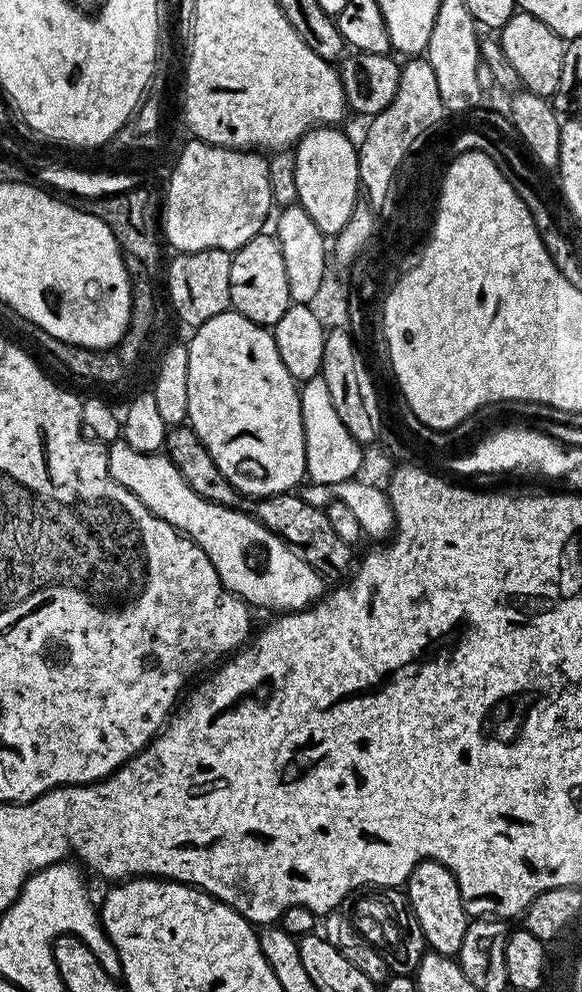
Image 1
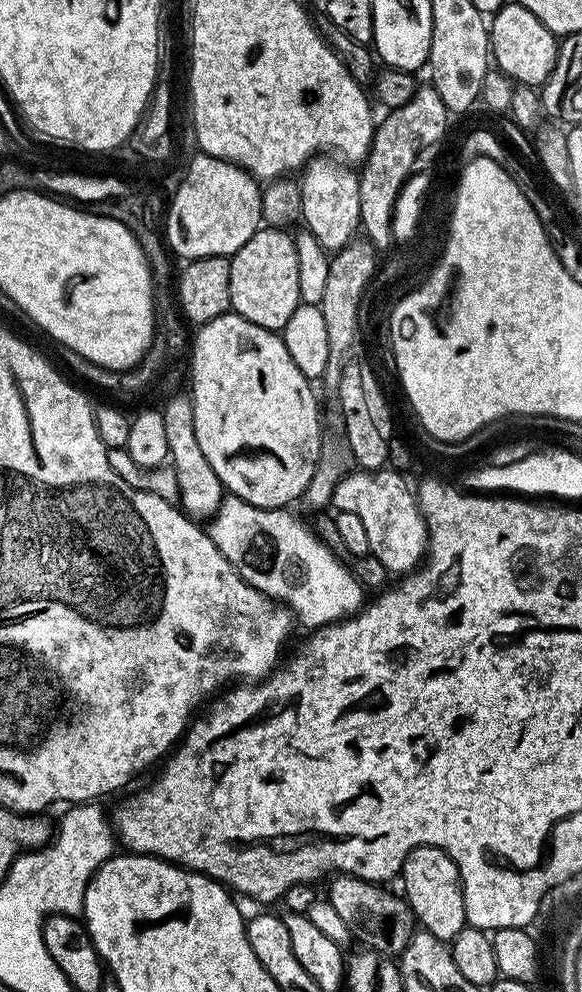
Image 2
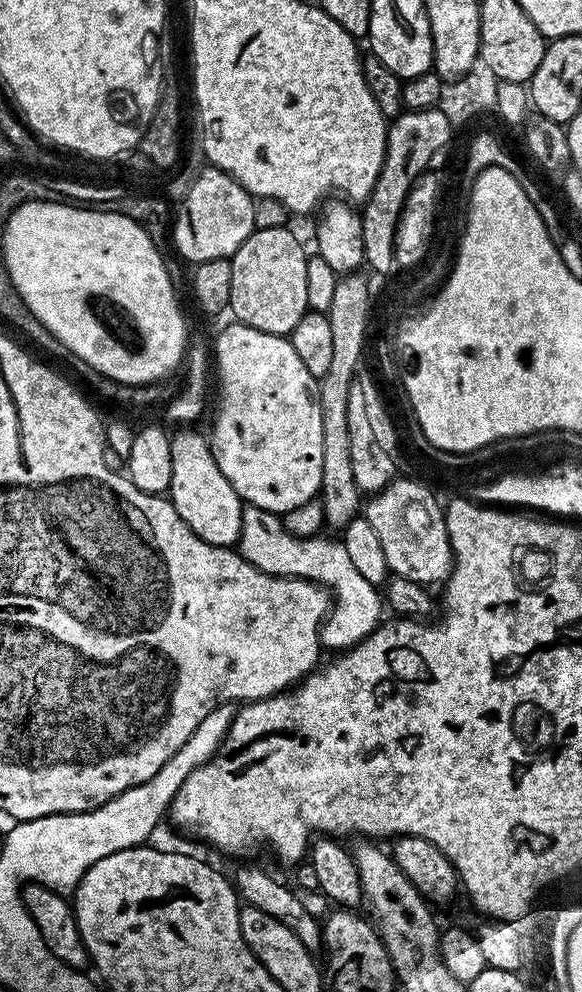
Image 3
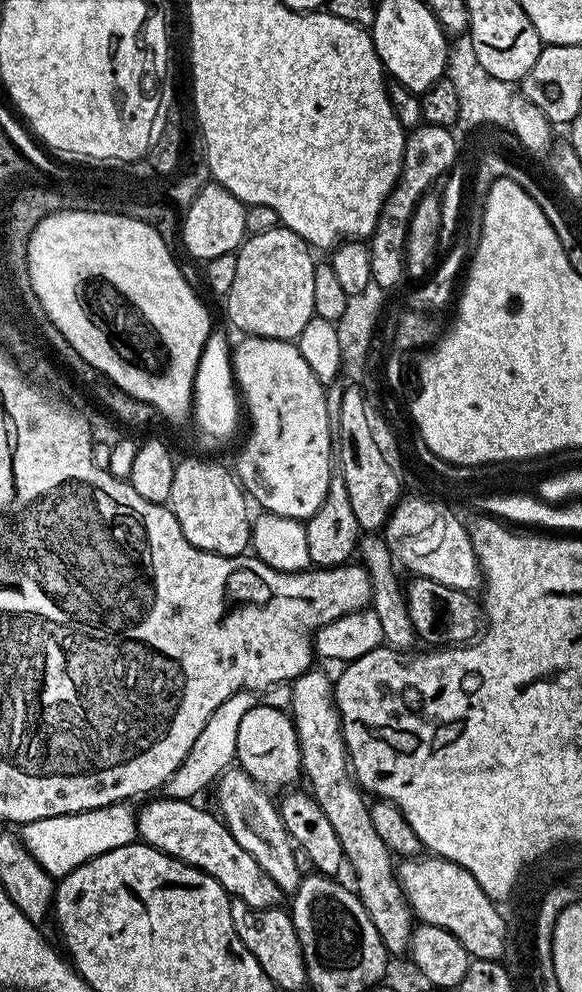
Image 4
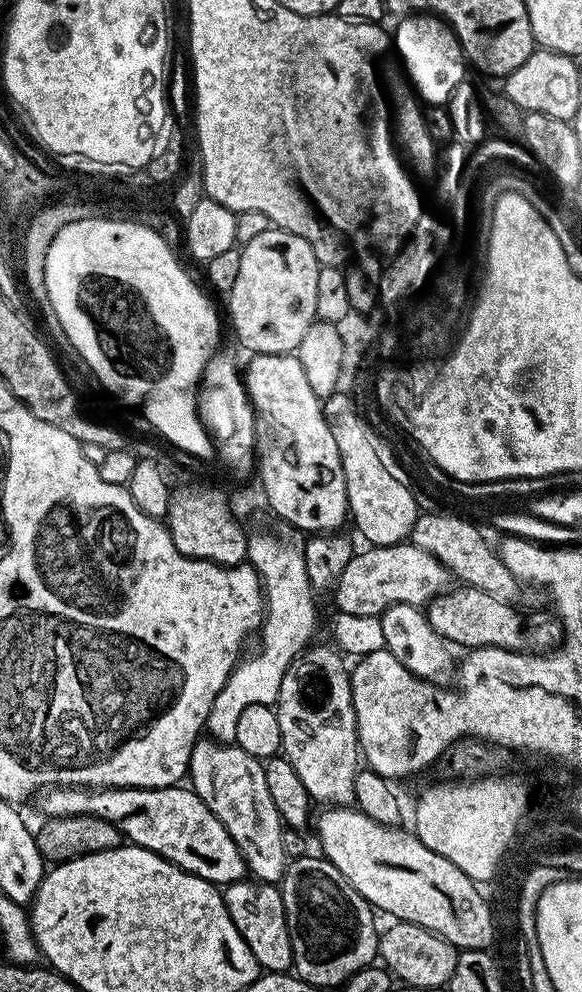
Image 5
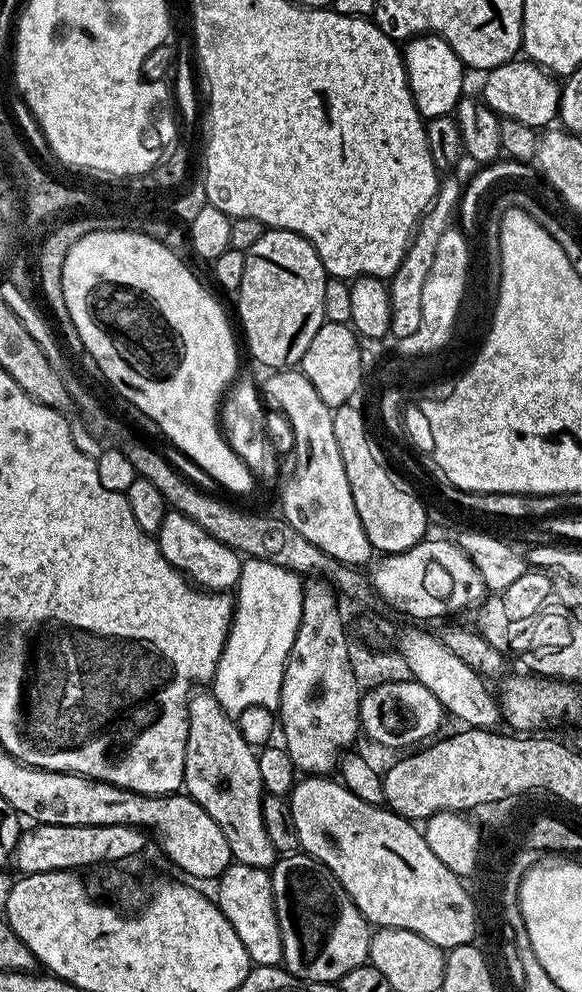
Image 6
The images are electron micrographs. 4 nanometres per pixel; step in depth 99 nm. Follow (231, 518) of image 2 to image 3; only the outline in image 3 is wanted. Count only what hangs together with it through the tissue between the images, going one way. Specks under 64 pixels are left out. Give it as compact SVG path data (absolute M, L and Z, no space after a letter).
M247 505L243 510L243 526L240 528L238 551L244 560L256 569L271 576L290 576L293 579L312 580L328 588L334 603L320 627L323 647L347 650L362 641L381 623L384 600L379 589L366 581L355 569L351 557L341 541L323 536L295 537L284 528L279 515Z

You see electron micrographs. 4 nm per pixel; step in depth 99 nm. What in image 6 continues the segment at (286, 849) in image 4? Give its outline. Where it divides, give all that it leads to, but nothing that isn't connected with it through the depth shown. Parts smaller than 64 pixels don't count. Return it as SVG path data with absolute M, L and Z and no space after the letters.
M211 690L193 691L188 697L188 741L184 763L183 791L192 797L226 834L233 861L246 866L271 869L278 853L266 834L262 802L266 795L258 774L257 753L240 733L240 725L222 710Z

